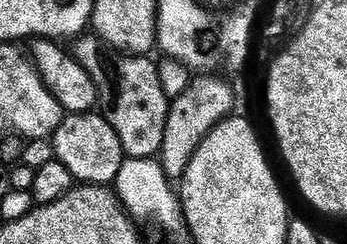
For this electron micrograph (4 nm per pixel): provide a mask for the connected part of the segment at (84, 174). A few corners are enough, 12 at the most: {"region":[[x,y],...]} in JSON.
{"region":[[65,116],[51,138],[77,182],[111,186],[125,163],[107,116]]}

